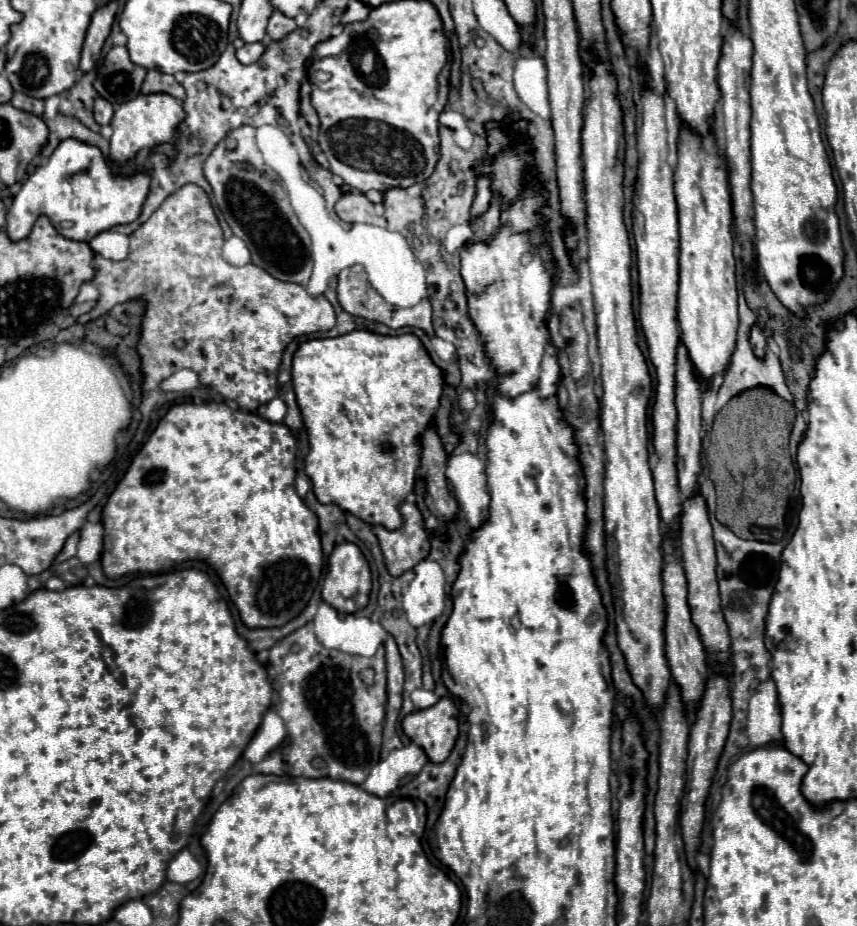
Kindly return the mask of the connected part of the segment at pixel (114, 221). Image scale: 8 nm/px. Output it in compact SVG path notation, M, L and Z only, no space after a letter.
M64 140L64 144L60 144L54 154L28 176L22 190L14 196L6 216L6 234L12 242L24 240L36 218L44 214L64 238L88 242L98 232L136 220L144 196L148 196L146 172L138 172L130 178L114 178L98 148L80 144L80 140Z

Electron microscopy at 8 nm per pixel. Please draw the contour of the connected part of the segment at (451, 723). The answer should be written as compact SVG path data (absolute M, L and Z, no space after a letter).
M442 698L426 710L416 710L402 720L404 734L420 746L430 762L444 762L458 736L458 710Z

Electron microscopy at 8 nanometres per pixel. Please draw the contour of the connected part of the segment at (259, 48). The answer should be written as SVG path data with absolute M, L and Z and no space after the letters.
M244 44L240 50L236 50L236 58L240 64L254 64L264 52L264 44Z

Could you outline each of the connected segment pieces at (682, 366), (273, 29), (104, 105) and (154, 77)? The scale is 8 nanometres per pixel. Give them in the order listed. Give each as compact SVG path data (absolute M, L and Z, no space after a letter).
M678 342L676 350L676 412L678 412L678 422L676 422L676 470L678 470L678 486L682 488L684 496L692 492L692 488L698 488L698 476L700 476L700 430L702 430L702 416L700 416L700 406L702 406L702 380L698 378L692 360L688 356L688 350L682 342Z
M276 10L272 12L272 16L268 20L268 38L270 40L278 42L278 40L286 38L294 30L296 30L296 22L292 18L288 18L288 16L284 16L284 14L276 12Z
M96 98L96 102L94 102L94 118L96 118L96 122L100 126L106 126L106 124L110 124L112 114L114 114L112 104L108 100L104 100L104 98Z
M148 70L146 80L142 84L142 94L170 94L178 100L184 100L184 88L174 80L174 76L164 74L160 70Z

